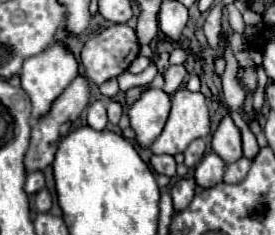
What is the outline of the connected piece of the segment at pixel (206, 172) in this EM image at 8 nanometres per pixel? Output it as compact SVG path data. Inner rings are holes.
M208 152L208 154L200 160L200 164L196 166L194 178L196 178L198 186L210 188L210 186L214 186L214 184L218 184L218 182L222 180L224 168L226 168L224 160L222 160L216 152Z

